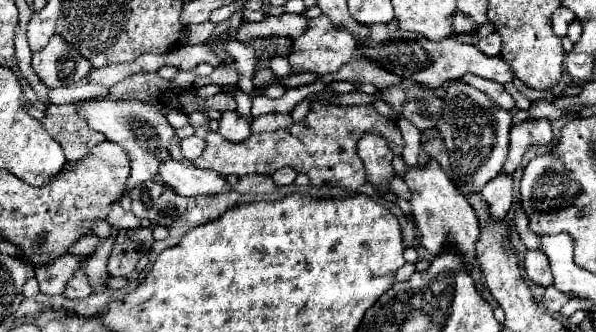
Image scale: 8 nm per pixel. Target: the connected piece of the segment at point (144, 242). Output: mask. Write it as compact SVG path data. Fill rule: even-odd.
M137 227L137 229L121 229L117 241L113 245L107 271L111 277L129 277L135 271L137 261L149 253L153 245L151 229Z

